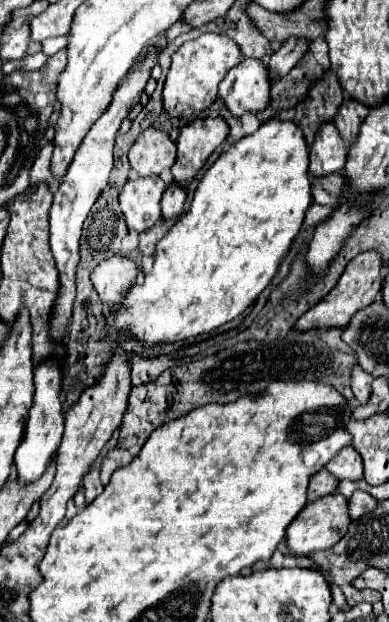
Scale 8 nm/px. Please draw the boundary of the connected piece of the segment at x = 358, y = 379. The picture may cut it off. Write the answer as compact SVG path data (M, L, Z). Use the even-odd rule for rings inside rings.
M357 365L353 371L353 377L351 377L351 389L353 389L353 393L361 405L367 403L371 397L371 381L373 381L373 377Z

